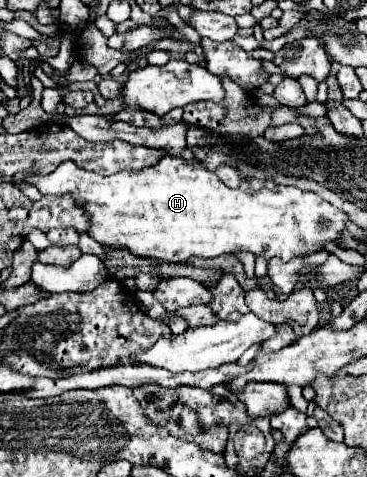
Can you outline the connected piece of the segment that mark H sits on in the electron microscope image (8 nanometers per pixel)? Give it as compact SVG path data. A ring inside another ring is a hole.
M166 154L156 166L148 166L144 170L122 170L112 176L100 176L88 170L78 168L74 162L62 162L48 176L26 176L20 182L32 184L40 190L42 196L64 196L70 194L76 204L80 204L90 216L92 224L86 230L96 242L104 244L112 250L130 250L140 258L154 258L158 262L184 262L192 256L198 258L216 258L220 254L230 254L236 250L248 250L254 256L264 256L266 260L278 256L284 262L296 256L306 256L316 250L324 242L334 242L340 238L344 230L344 222L348 216L334 208L330 202L322 200L314 192L304 192L294 186L278 186L278 192L268 188L248 194L244 188L228 188L224 186L212 170L206 170L200 162L184 164L182 158Z

